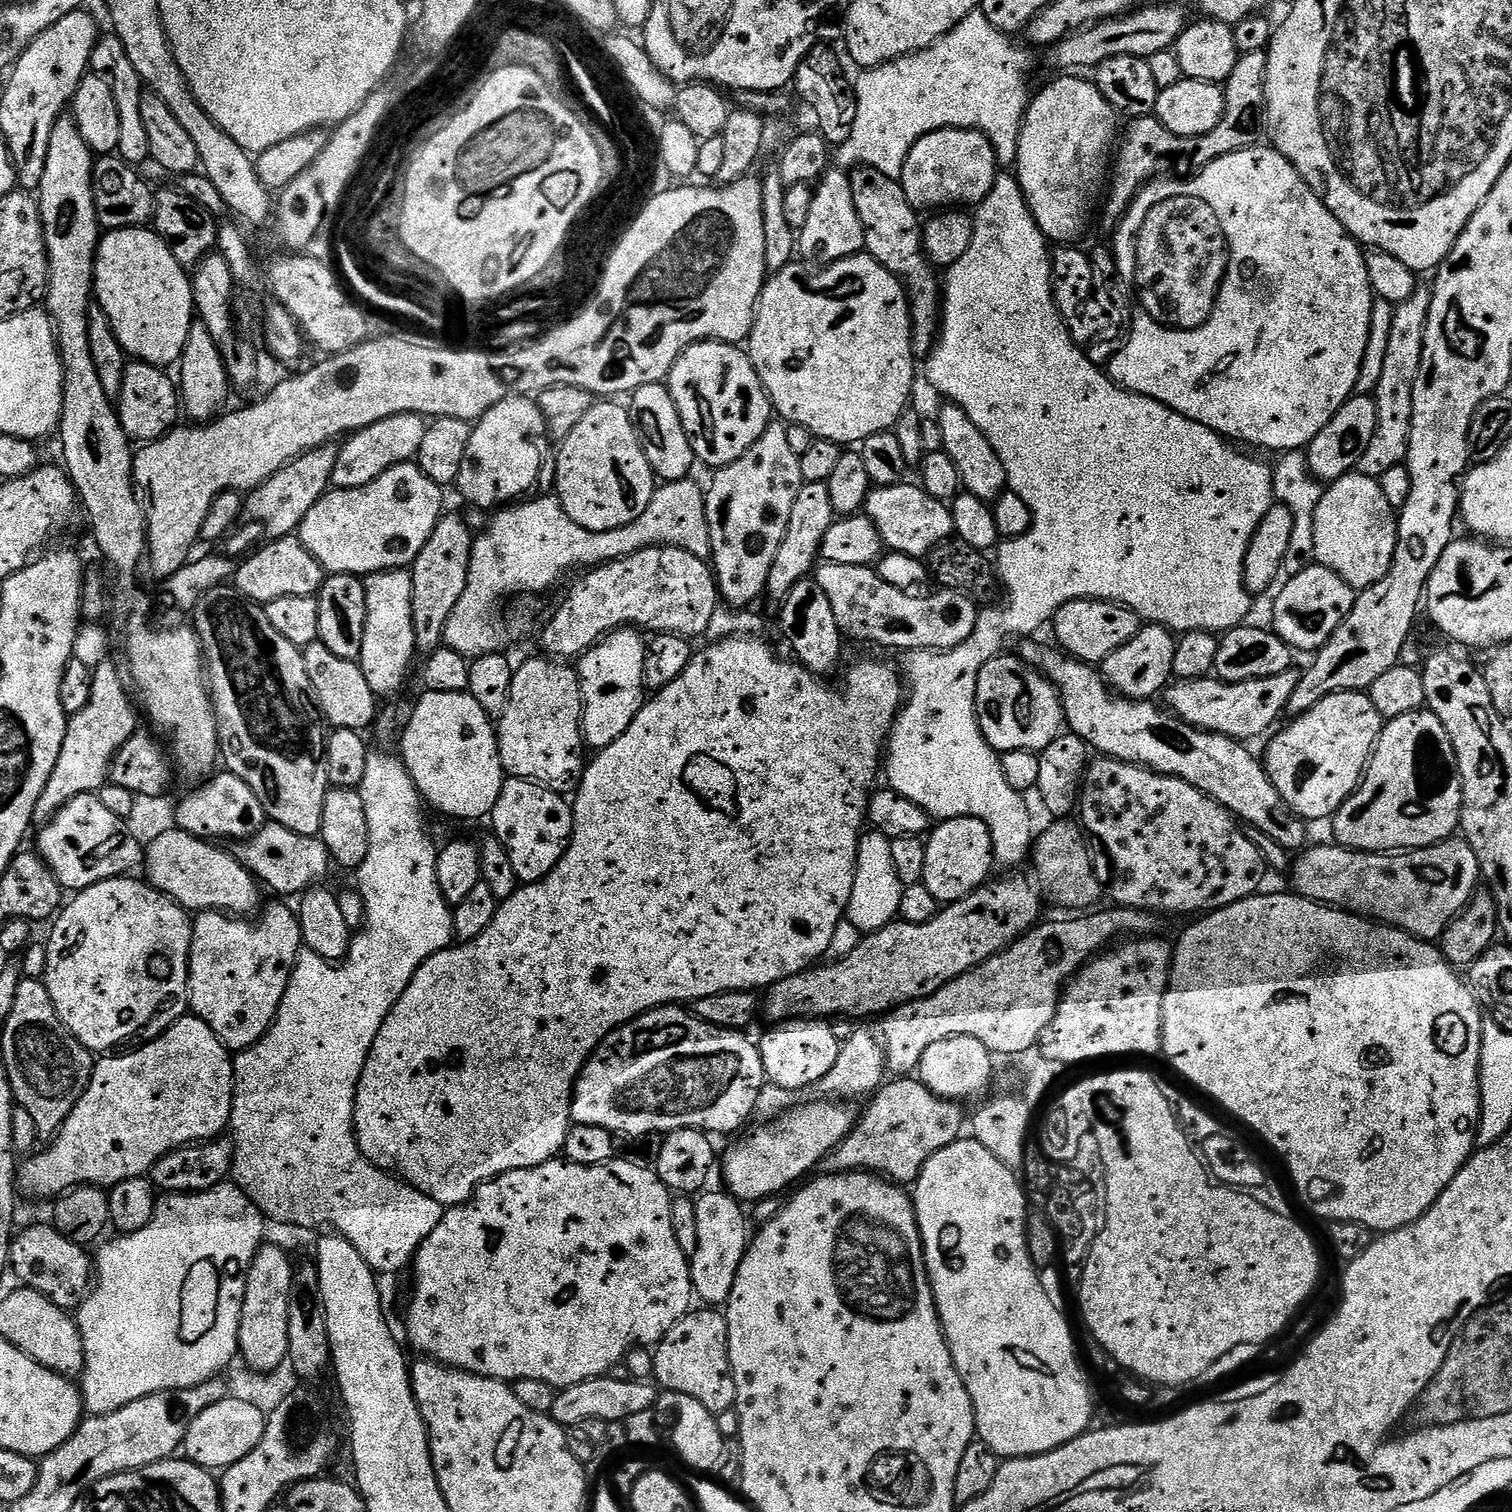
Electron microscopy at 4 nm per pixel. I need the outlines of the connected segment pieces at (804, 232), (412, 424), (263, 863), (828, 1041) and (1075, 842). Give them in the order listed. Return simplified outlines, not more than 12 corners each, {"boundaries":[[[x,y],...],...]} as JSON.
{"boundaries":[[[847,171],[815,185],[798,252],[827,266],[865,251]],[[415,412],[353,431],[331,487],[366,486],[415,461],[425,417]],[[264,823],[230,851],[265,889],[296,898],[330,865],[315,836]],[[824,1018],[785,1020],[758,1040],[764,1075],[819,1085],[841,1037]],[[1052,822],[1035,841],[1047,899],[1088,910],[1100,896],[1085,833]]]}

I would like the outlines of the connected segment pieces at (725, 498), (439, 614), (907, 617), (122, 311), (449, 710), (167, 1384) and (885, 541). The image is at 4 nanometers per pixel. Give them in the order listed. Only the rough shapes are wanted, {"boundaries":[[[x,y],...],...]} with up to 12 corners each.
{"boundaries":[[[787,427],[706,488],[718,596],[765,595],[804,487]],[[441,515],[410,566],[414,634],[444,644],[466,590],[474,532]],[[821,563],[841,637],[951,652],[978,604],[898,590],[875,567]],[[151,227],[96,249],[94,296],[122,350],[179,361],[192,282]],[[425,691],[398,749],[421,801],[491,817],[497,729],[468,692]],[[234,1182],[157,1199],[74,1316],[109,1416],[215,1380],[266,1217]],[[919,483],[873,487],[866,515],[885,549],[927,558],[956,527]]]}

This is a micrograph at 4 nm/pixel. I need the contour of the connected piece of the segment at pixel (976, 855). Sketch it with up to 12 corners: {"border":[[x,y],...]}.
{"border":[[973,816],[927,833],[922,883],[941,905],[993,875],[992,839]]}

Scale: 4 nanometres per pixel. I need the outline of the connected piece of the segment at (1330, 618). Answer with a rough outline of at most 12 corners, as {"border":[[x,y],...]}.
{"border":[[1311,563],[1283,581],[1271,631],[1315,653],[1358,595]]}

